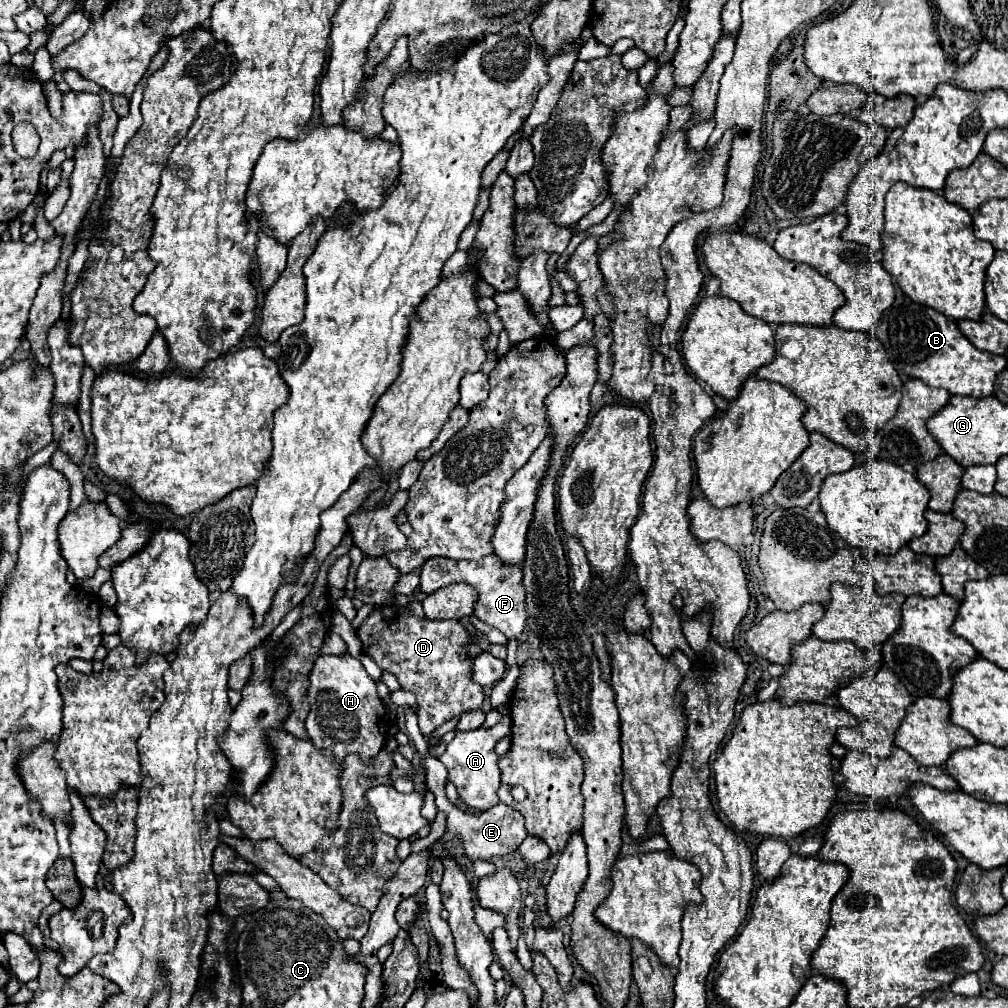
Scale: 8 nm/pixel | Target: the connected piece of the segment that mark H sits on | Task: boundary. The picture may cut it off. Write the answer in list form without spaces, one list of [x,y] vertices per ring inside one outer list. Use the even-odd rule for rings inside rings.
[[[320,656],[310,674],[308,690],[310,714],[306,730],[318,750],[330,750],[334,758],[344,760],[348,754],[360,754],[370,762],[384,746],[388,722],[386,708],[376,694],[376,684],[360,664],[360,660],[346,656]]]

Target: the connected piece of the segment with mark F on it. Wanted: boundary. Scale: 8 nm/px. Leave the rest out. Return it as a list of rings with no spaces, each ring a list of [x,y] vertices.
[[[494,554],[482,558],[482,560],[452,560],[448,558],[432,558],[426,560],[422,566],[422,582],[420,590],[426,594],[432,594],[444,586],[456,584],[456,582],[466,582],[474,586],[480,592],[480,600],[476,602],[476,612],[474,616],[500,632],[506,634],[506,638],[518,636],[526,628],[526,590],[522,586],[522,566],[506,564]]]

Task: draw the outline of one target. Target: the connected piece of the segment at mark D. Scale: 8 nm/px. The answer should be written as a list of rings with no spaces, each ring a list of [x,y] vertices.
[[[390,602],[376,606],[364,620],[356,636],[362,642],[362,652],[390,672],[400,682],[402,690],[414,692],[418,698],[418,726],[428,738],[446,720],[476,710],[484,702],[484,688],[472,680],[472,658],[466,646],[472,642],[468,630],[458,620],[428,620],[412,614],[410,606]]]

